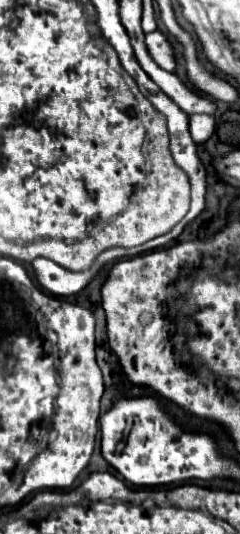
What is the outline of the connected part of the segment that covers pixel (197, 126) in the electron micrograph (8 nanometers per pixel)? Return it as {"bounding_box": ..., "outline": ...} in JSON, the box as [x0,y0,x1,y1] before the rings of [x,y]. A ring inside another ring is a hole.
{"bounding_box":[190,114,214,144],"outline":[[[192,114],[190,116],[190,136],[196,144],[206,142],[214,134],[214,118],[208,114]]]}

